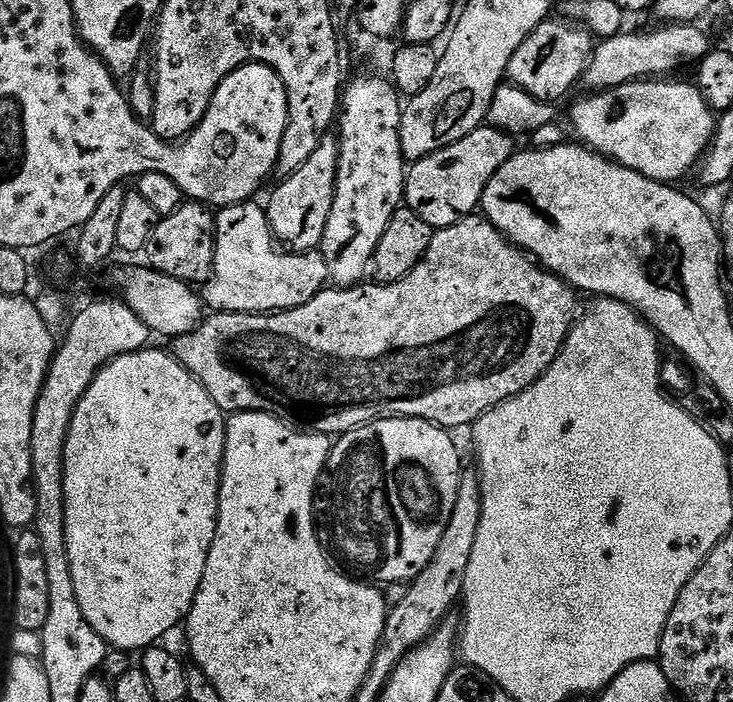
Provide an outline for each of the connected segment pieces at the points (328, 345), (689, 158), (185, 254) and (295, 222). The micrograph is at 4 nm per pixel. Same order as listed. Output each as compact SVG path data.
M473 214L454 226L433 231L432 241L420 264L414 266L414 270L410 270L410 274L406 274L406 278L398 282L361 282L354 288L328 286L317 296L310 298L310 302L285 312L218 312L201 319L199 326L190 334L175 337L173 344L176 345L171 345L170 351L193 378L202 382L206 394L214 398L214 402L225 414L265 412L277 416L281 422L298 432L320 432L329 438L339 437L343 433L360 428L363 424L371 424L374 420L389 416L409 416L428 420L431 424L449 430L464 427L467 429L475 424L479 416L486 414L494 406L525 392L552 365L577 315L576 296L577 293L566 281L545 272L527 252L511 244L489 220L484 219L483 215Z
M680 78L636 79L629 84L604 91L593 91L572 108L570 132L581 145L587 146L601 156L607 156L616 163L634 170L651 180L680 182L688 171L699 165L716 131L717 117L702 98L695 83L683 84Z
M185 202L174 214L163 217L156 225L146 249L147 263L157 272L178 278L189 286L200 286L212 274L216 257L216 218L205 205Z
M332 134L325 136L318 150L310 154L308 161L303 166L298 166L294 174L283 177L279 181L280 185L273 190L272 197L269 198L268 204L266 203L268 225L272 227L273 237L281 245L297 252L319 249L326 234L330 206L334 206L339 153L340 145L337 137Z

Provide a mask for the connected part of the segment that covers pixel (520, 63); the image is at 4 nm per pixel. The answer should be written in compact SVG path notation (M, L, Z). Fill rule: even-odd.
M549 18L538 25L534 34L530 34L530 38L526 38L526 42L522 42L518 50L514 50L514 58L510 58L508 67L507 79L541 104L559 102L572 87L581 83L581 76L587 68L594 47L591 32L563 19L556 19Z

